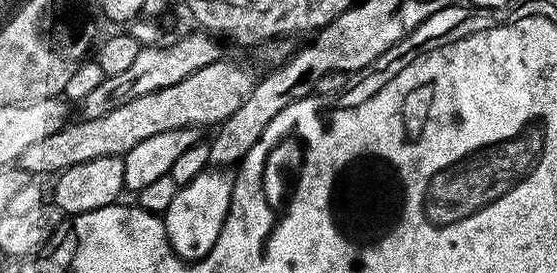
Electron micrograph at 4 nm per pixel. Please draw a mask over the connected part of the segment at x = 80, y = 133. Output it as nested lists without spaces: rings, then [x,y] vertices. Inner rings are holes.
[[[222,60],[215,64],[207,64],[207,68],[199,68],[199,72],[191,72],[179,84],[171,84],[171,88],[159,88],[159,92],[147,92],[147,96],[135,96],[135,100],[127,100],[127,104],[119,104],[119,108],[111,108],[111,112],[103,112],[103,116],[94,118],[82,117],[81,122],[70,121],[59,132],[51,132],[51,136],[36,141],[17,158],[16,165],[31,176],[50,174],[56,176],[62,170],[75,164],[83,164],[87,160],[99,160],[99,156],[124,156],[135,148],[135,144],[147,140],[150,136],[159,136],[159,132],[171,132],[175,128],[216,127],[251,92],[255,81],[245,66],[237,62]]]

